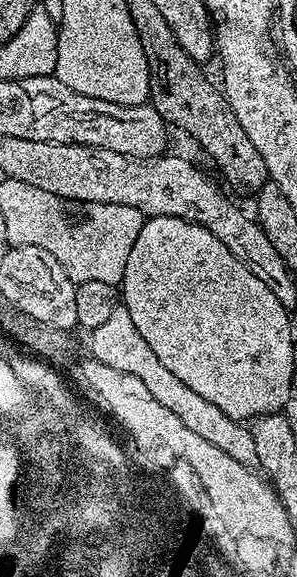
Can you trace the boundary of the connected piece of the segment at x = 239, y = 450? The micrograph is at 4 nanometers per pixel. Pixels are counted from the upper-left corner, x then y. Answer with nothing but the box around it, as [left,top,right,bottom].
[89,305,255,466]

